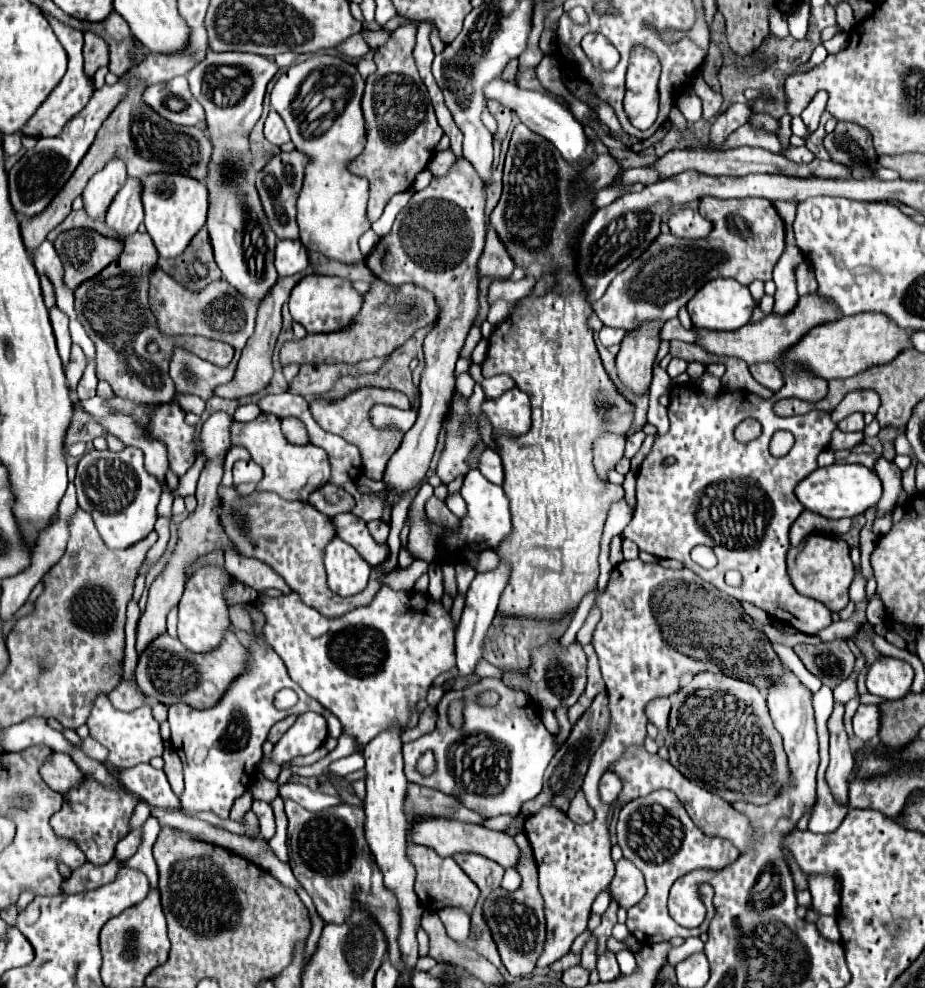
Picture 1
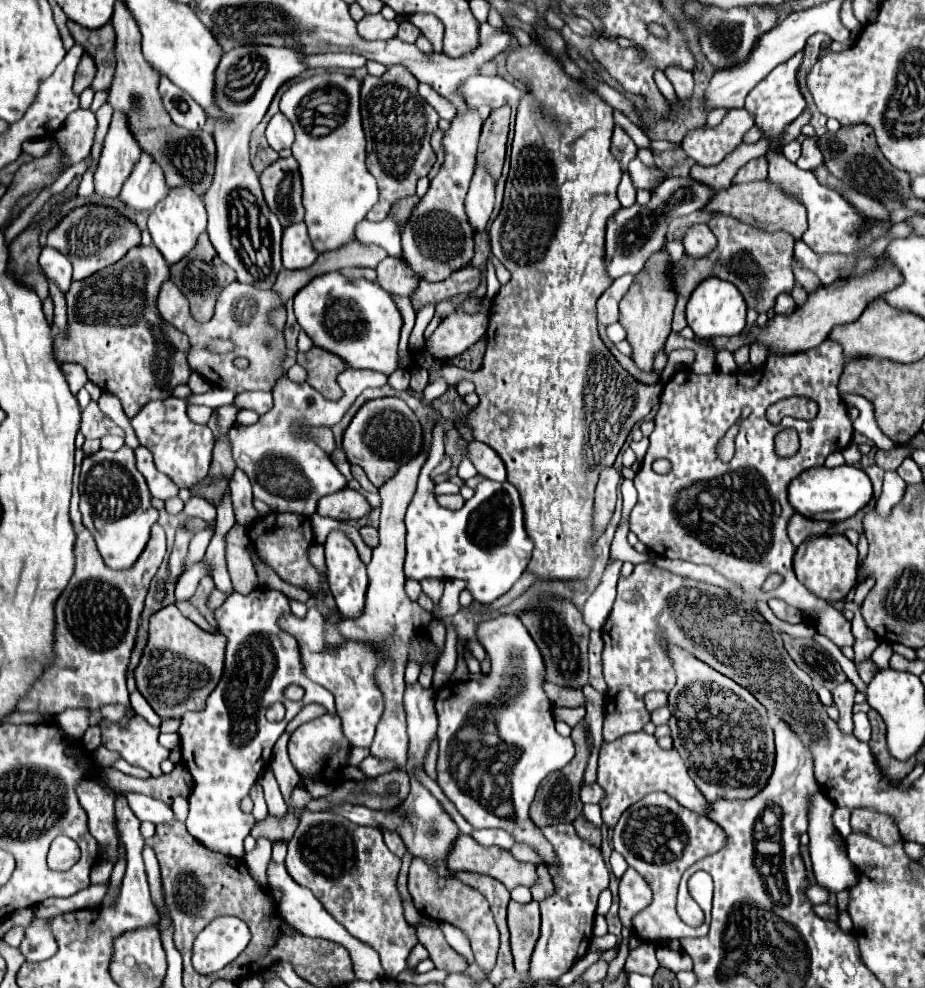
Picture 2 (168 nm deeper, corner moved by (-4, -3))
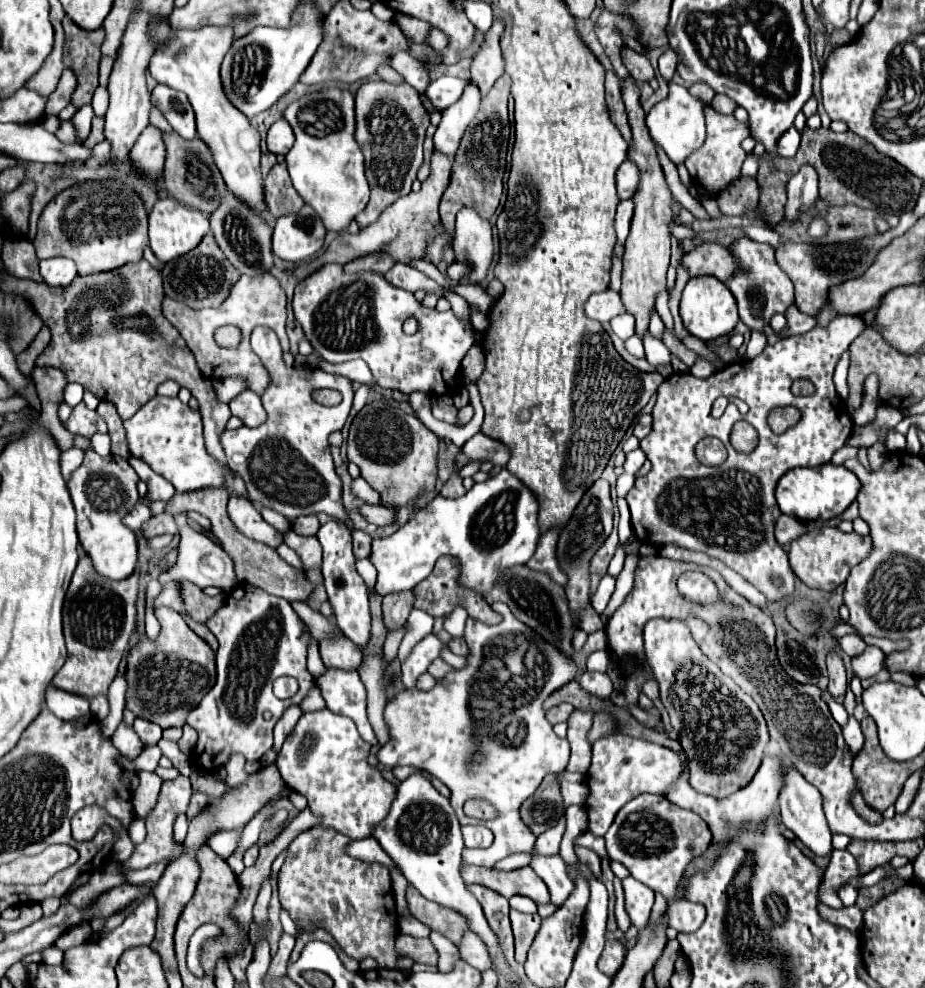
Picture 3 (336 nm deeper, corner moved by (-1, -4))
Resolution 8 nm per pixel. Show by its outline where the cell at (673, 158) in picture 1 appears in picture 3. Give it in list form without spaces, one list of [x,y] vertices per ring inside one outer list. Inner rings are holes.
[[[625,160],[619,168],[617,168],[617,174],[615,174],[615,180],[617,180],[617,196],[621,200],[627,200],[635,194],[637,190],[637,166],[633,166],[633,162]]]

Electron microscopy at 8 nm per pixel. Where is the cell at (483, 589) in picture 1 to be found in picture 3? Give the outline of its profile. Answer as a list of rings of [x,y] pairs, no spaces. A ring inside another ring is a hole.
[[[503,468],[499,474],[493,478],[475,484],[467,496],[461,498],[445,498],[445,496],[435,496],[425,508],[415,510],[409,518],[407,524],[403,524],[395,534],[389,538],[377,538],[373,540],[371,548],[371,564],[377,568],[377,584],[375,590],[379,596],[387,596],[393,592],[403,592],[411,590],[417,586],[421,580],[427,578],[427,574],[433,570],[435,560],[441,556],[457,556],[461,562],[461,584],[467,588],[473,588],[477,592],[487,592],[493,588],[495,580],[499,578],[501,570],[525,564],[533,554],[539,544],[539,522],[537,522],[537,512],[539,512],[539,500],[537,496],[507,468]]]

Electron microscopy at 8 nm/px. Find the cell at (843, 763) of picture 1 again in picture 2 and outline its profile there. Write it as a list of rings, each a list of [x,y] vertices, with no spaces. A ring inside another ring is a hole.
[[[846,681],[846,683],[838,685],[838,687],[832,691],[834,705],[836,705],[836,707],[838,707],[838,711],[840,711],[838,727],[842,729],[842,733],[844,733],[844,735],[852,735],[852,731],[854,731],[854,723],[852,723],[854,693],[856,693],[856,687],[854,687],[850,681]]]

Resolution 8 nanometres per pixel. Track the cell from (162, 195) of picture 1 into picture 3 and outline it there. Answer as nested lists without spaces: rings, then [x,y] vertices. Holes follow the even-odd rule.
[[[159,198],[149,214],[149,246],[163,264],[193,250],[207,232],[209,232],[209,220],[201,212],[189,210],[173,198]]]

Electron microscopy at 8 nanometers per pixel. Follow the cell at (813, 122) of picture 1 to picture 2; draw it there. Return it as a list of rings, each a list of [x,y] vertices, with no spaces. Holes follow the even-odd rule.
[[[806,137],[802,141],[802,157],[796,161],[796,165],[800,169],[814,171],[820,163],[822,163],[822,153],[820,153],[820,149],[816,145],[816,137]]]

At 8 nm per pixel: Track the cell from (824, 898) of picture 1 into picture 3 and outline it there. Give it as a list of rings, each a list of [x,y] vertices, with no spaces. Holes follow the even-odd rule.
[[[785,766],[783,772],[783,786],[779,794],[779,808],[781,808],[781,822],[785,828],[789,828],[809,850],[813,850],[819,856],[825,856],[833,852],[831,846],[831,830],[829,824],[825,822],[823,814],[823,800],[821,794],[815,786],[811,786],[793,766]]]

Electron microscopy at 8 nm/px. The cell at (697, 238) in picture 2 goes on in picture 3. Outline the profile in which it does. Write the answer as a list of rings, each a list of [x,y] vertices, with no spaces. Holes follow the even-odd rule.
[[[715,242],[701,244],[695,250],[687,252],[681,264],[691,278],[715,276],[721,282],[727,282],[729,278],[733,278],[733,274],[741,270],[741,266],[737,266],[737,258],[733,258],[733,252]]]

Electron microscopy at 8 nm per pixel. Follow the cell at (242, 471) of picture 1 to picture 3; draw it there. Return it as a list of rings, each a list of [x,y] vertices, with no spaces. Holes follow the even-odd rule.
[[[233,496],[233,498],[229,498],[227,514],[243,536],[263,542],[271,548],[277,548],[283,542],[283,534],[279,534],[271,524],[267,524],[251,502]]]

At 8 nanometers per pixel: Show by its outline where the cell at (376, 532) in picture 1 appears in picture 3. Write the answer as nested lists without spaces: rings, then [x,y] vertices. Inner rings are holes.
[[[353,530],[353,554],[357,560],[369,558],[371,554],[371,538],[361,530]]]

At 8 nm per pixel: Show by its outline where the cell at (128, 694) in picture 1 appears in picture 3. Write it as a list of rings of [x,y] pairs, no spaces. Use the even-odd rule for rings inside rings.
[[[97,696],[93,700],[89,700],[89,708],[91,708],[91,714],[97,718],[97,720],[103,720],[107,714],[109,714],[109,704],[107,704],[107,698],[105,696]]]

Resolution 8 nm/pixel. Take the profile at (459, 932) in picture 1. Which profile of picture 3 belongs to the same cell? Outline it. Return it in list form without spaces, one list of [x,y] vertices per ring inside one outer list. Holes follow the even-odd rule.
[[[431,932],[429,940],[431,940],[433,946],[439,950],[439,952],[437,952],[437,954],[439,954],[439,970],[449,972],[449,970],[453,968],[453,964],[457,962],[457,958],[459,958],[459,948],[457,948],[451,940],[447,940],[445,936],[441,936],[441,934],[437,934],[437,932]]]

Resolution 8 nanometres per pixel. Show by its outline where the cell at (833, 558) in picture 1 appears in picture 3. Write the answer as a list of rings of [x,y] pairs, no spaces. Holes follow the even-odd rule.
[[[823,526],[821,530],[811,530],[801,538],[795,538],[789,548],[789,564],[797,578],[809,588],[819,588],[825,592],[835,590],[849,576],[849,570],[859,564],[871,552],[871,538],[859,536],[857,532],[841,532],[839,528]]]

